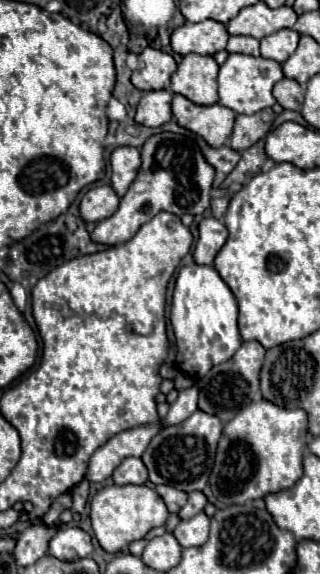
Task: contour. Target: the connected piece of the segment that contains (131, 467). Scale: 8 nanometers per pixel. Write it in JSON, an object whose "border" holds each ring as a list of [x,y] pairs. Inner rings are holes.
{"border":[[[128,457],[112,473],[112,479],[116,485],[144,485],[148,481],[148,473],[146,473],[146,467],[140,459]]]}

